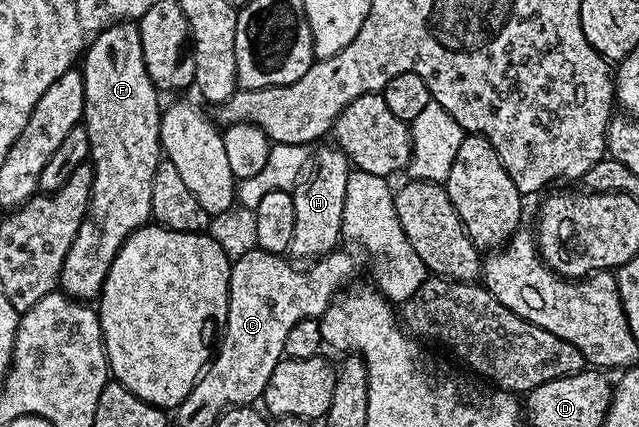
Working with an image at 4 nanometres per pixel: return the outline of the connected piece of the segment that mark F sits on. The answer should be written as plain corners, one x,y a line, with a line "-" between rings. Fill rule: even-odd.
133,21
118,22
115,26
108,27
107,30
101,30
92,40
92,44
87,46
86,53
80,62
80,73
84,80
84,112
82,113
82,122
88,132
88,144
90,145
89,161
94,167
94,187
90,197
90,207
86,209
84,220
80,224
80,232
76,232
76,240
72,240
72,248
68,248
68,256
64,256
64,268
62,269
62,280
60,283
61,293
70,298
79,300
94,300
102,293
102,285
108,276
108,268
112,268
112,260
116,260
116,252
136,232
141,226
147,225
152,218
152,176
156,176
156,168
160,159
163,157
162,137
158,134
158,129
162,123
163,103
158,103
160,91
157,86
152,84
148,72
144,68
144,48
140,48
140,32

